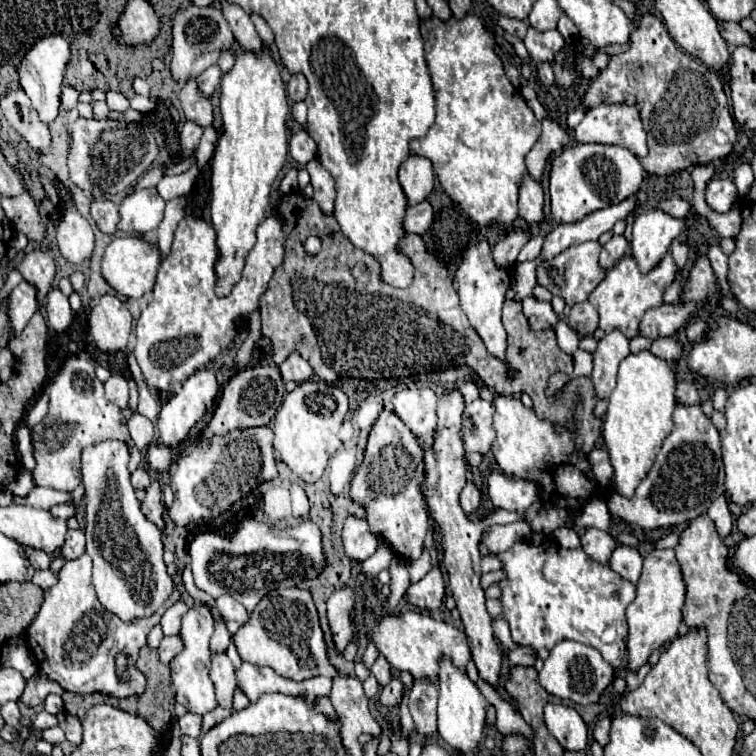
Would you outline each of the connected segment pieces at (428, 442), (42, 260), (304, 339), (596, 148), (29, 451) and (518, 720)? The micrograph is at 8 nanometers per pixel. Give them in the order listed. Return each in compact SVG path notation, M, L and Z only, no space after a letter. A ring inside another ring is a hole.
M405 388L393 398L395 414L409 426L425 448L433 446L439 396L431 388Z
M35 250L25 256L25 260L19 266L19 272L23 274L23 280L29 282L37 292L37 304L43 308L45 298L51 290L53 278L55 278L55 262L49 254Z
M291 192L279 200L277 214L283 220L287 236L285 262L273 274L267 292L261 296L259 308L263 322L261 332L271 338L275 366L281 366L293 352L297 352L311 364L313 374L327 384L335 380L333 376L367 380L409 378L469 366L497 394L529 394L533 408L541 418L567 424L573 416L581 428L577 448L585 454L593 450L603 428L601 418L593 414L599 400L595 396L595 386L591 378L581 376L567 384L571 388L565 392L571 392L571 396L549 398L545 394L547 382L553 374L573 374L573 358L557 346L551 328L541 332L529 328L519 302L505 300L503 304L507 352L505 360L499 360L489 354L485 342L469 324L447 268L427 250L421 236L409 234L401 240L401 246L415 264L413 284L401 290L381 282L377 260L355 248L341 234L335 216L321 212L317 202L305 200L299 192ZM309 236L317 236L323 242L323 250L315 256L305 252L305 240ZM507 366L517 370L515 380L505 378ZM577 390L581 390L579 406ZM573 410L577 410L577 414L573 414Z
M575 144L563 148L561 154L553 156L549 172L549 198L551 218L555 224L579 222L591 212L613 206L629 198L639 190L643 182L641 162L625 148L603 146L603 144Z
M25 424L17 430L17 452L19 452L19 460L21 460L23 468L33 472L35 458L33 458L33 446L31 446L31 438L29 438L29 428Z
M479 680L479 690L481 694L487 698L487 702L491 702L497 708L497 730L501 734L511 734L511 732L521 732L529 742L535 740L535 732L533 728L511 708L509 702L505 702L489 684L485 684L483 680Z

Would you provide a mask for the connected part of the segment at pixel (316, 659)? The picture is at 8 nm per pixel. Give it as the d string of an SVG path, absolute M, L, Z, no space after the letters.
M277 588L265 594L255 610L251 612L247 624L243 624L233 636L233 644L241 660L269 666L279 676L301 682L313 676L337 678L341 672L327 658L327 644L323 640L323 630L319 626L317 608L309 590L303 588Z

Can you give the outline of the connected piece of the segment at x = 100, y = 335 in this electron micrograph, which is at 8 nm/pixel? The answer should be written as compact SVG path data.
M105 294L91 308L88 331L89 341L99 350L125 350L131 334L131 314L117 296Z

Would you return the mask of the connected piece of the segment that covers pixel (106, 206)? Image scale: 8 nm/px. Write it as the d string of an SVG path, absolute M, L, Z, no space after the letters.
M93 200L91 202L91 216L97 222L99 230L105 234L115 234L119 224L119 208L111 200Z

